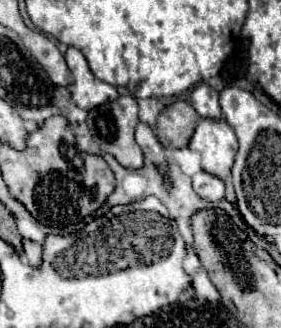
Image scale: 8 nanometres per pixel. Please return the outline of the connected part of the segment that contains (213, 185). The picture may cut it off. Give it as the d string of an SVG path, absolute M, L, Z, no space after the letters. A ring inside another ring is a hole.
M200 171L192 177L192 187L204 201L210 201L210 203L220 201L224 197L222 179L214 179L214 175L206 175L206 171Z

